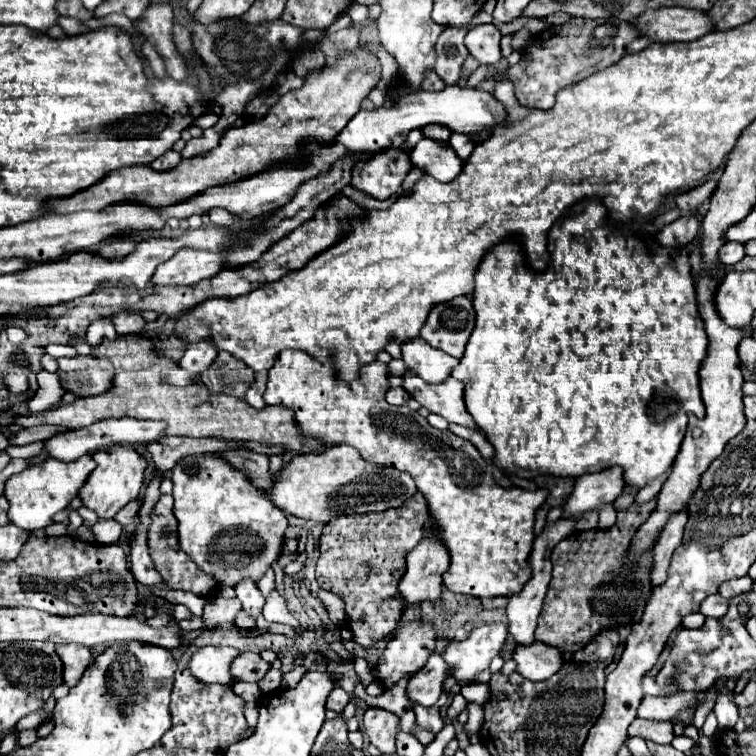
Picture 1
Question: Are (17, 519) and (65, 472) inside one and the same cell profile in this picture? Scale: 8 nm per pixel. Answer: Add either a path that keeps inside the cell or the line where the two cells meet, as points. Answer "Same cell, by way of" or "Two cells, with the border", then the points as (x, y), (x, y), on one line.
Same cell, by way of (31, 514), (54, 506)

